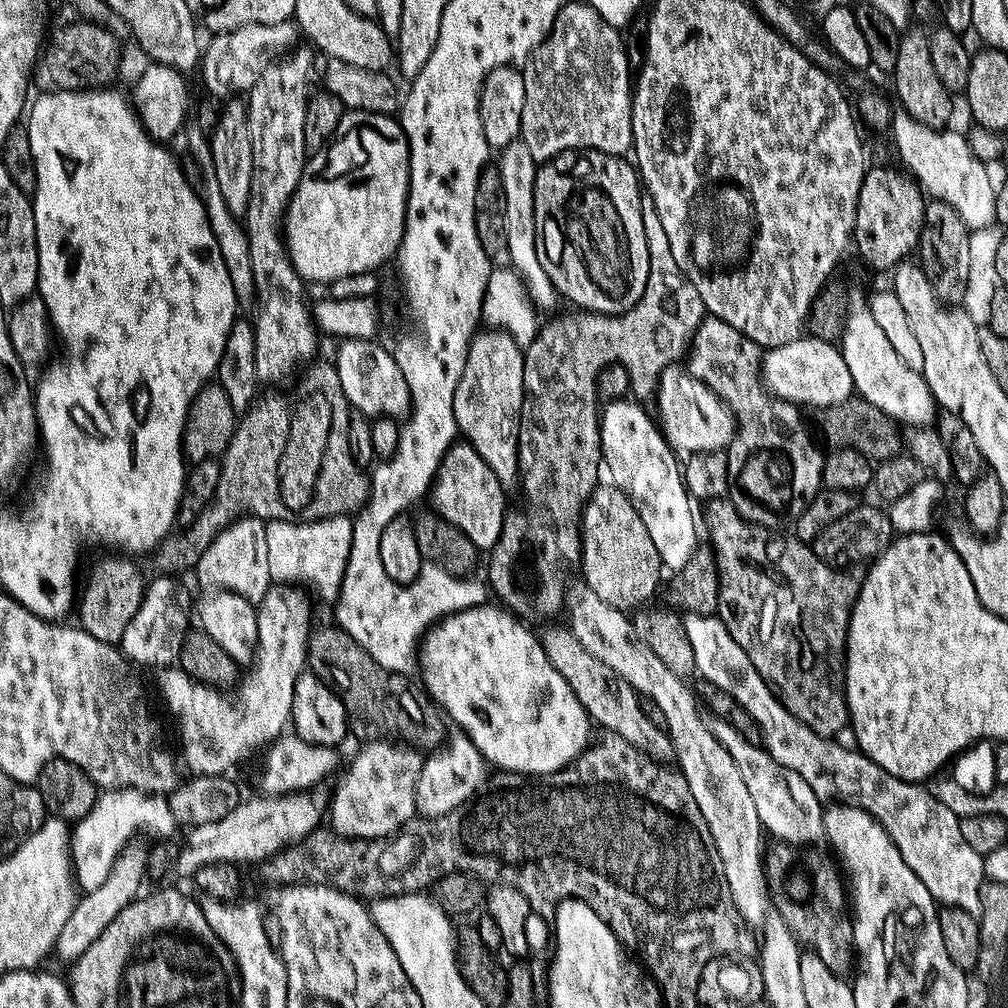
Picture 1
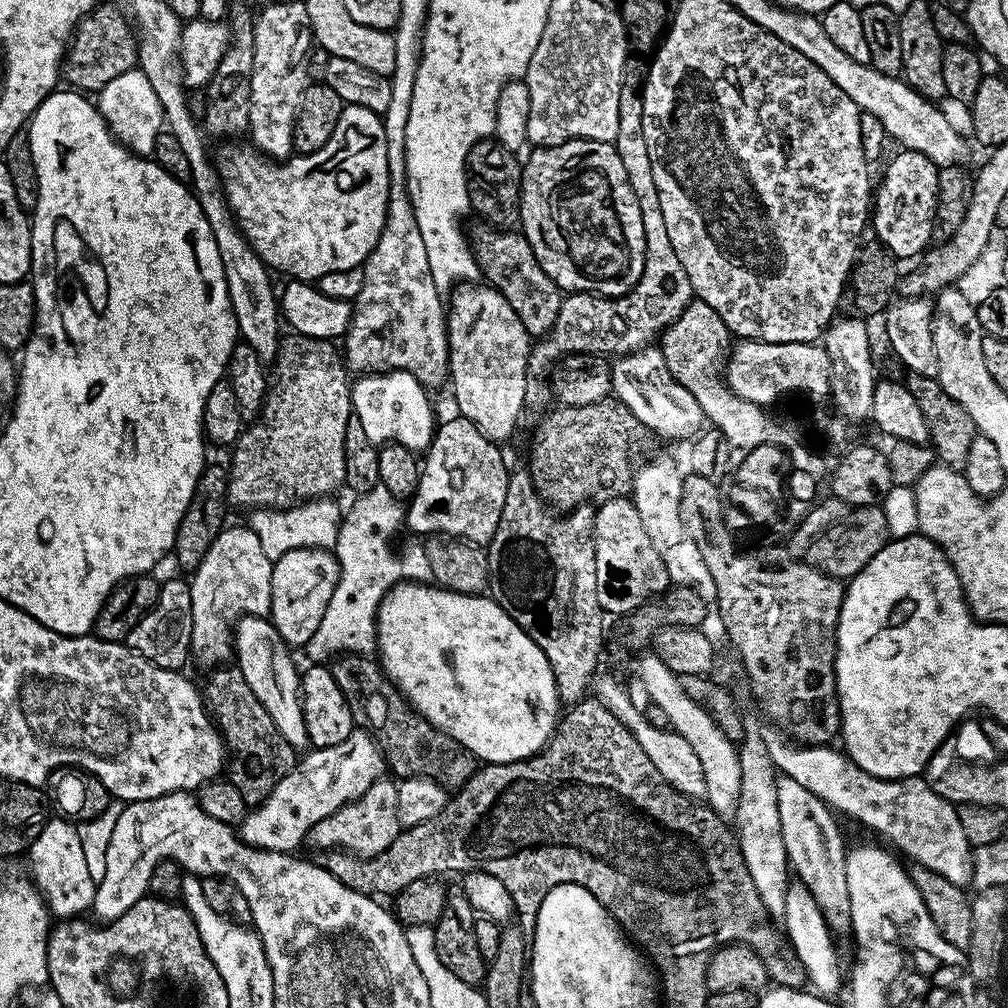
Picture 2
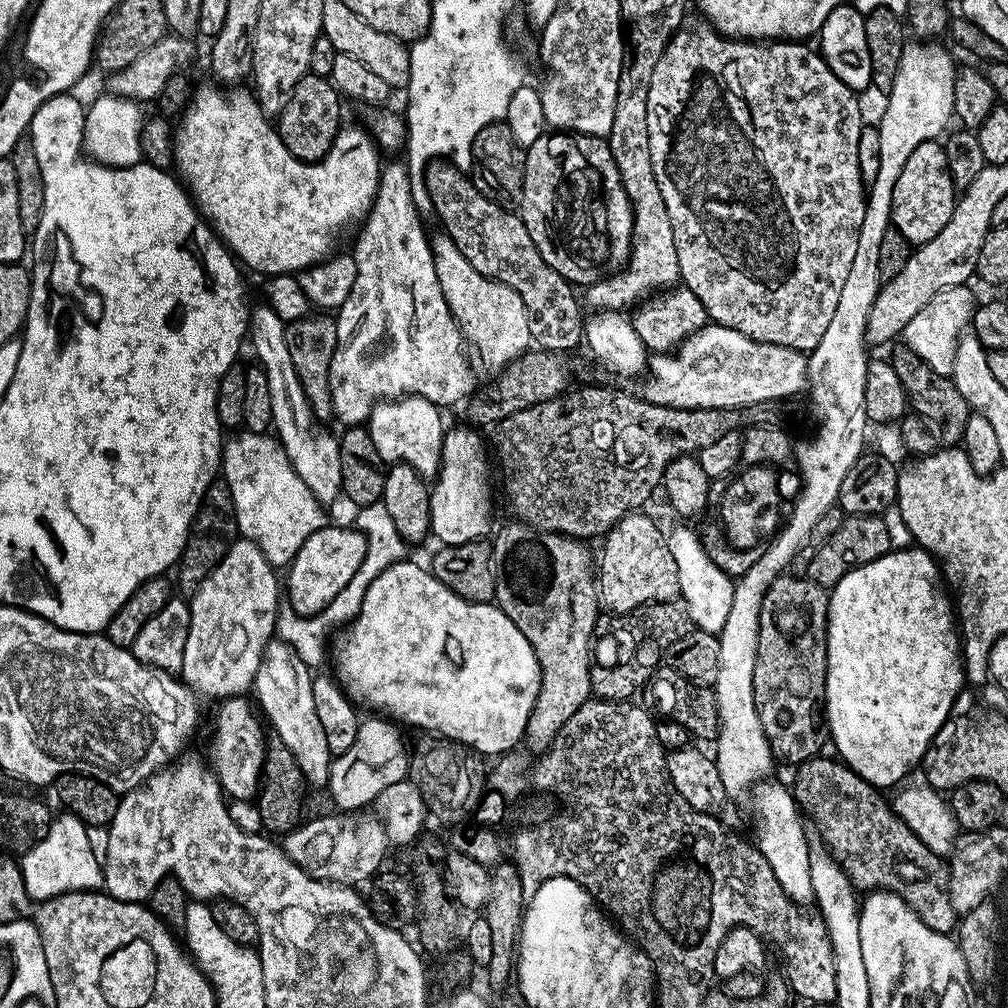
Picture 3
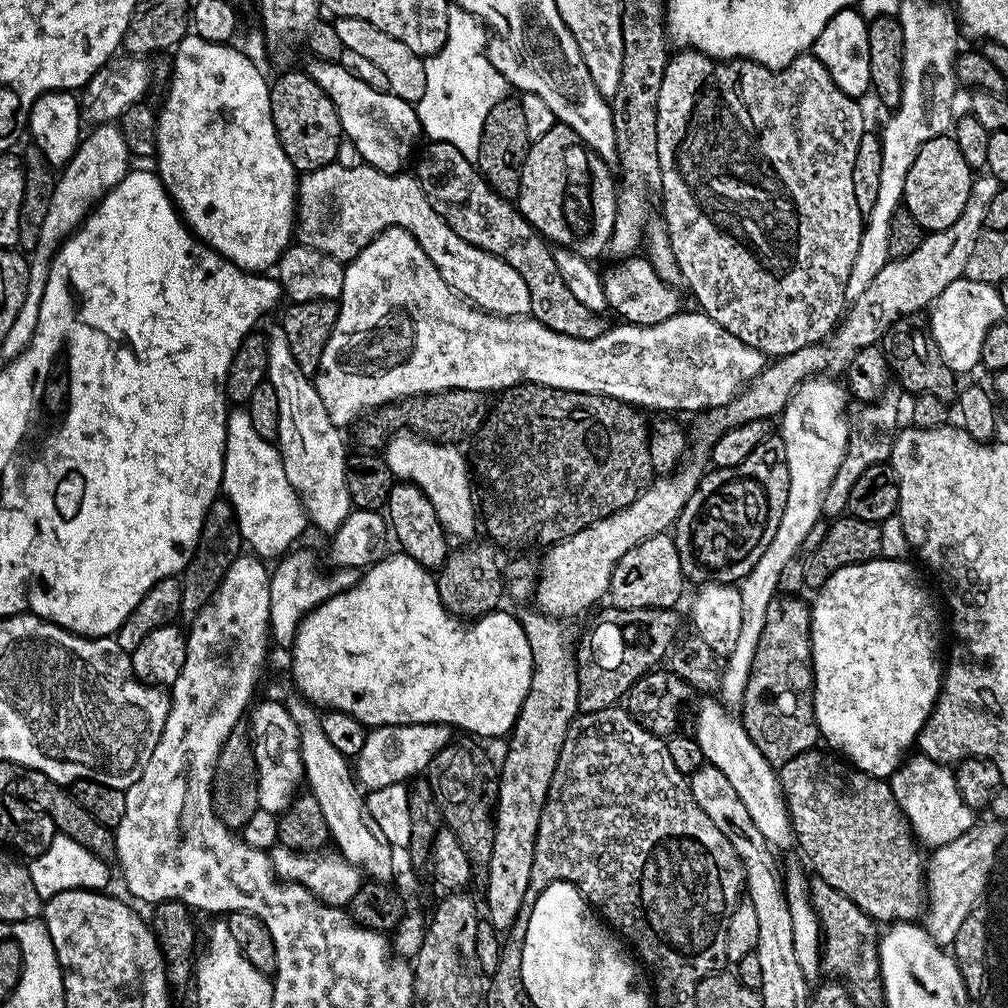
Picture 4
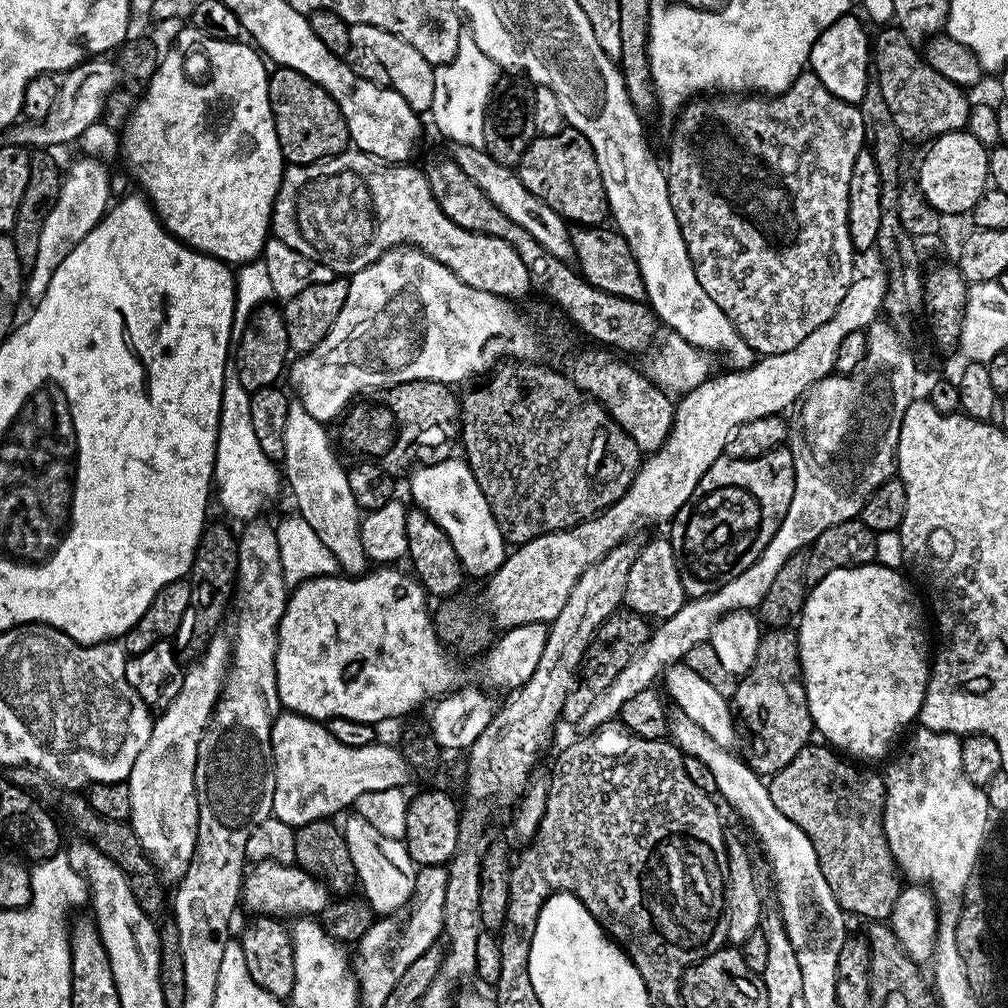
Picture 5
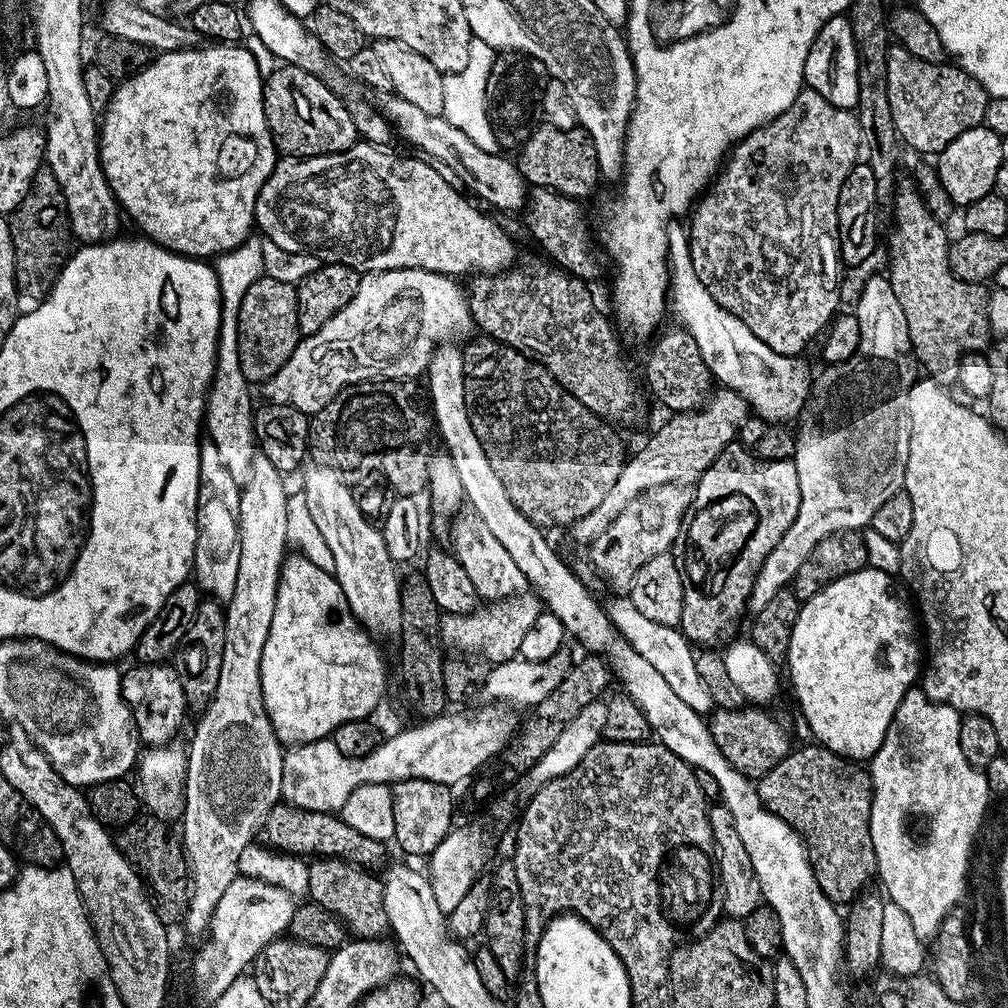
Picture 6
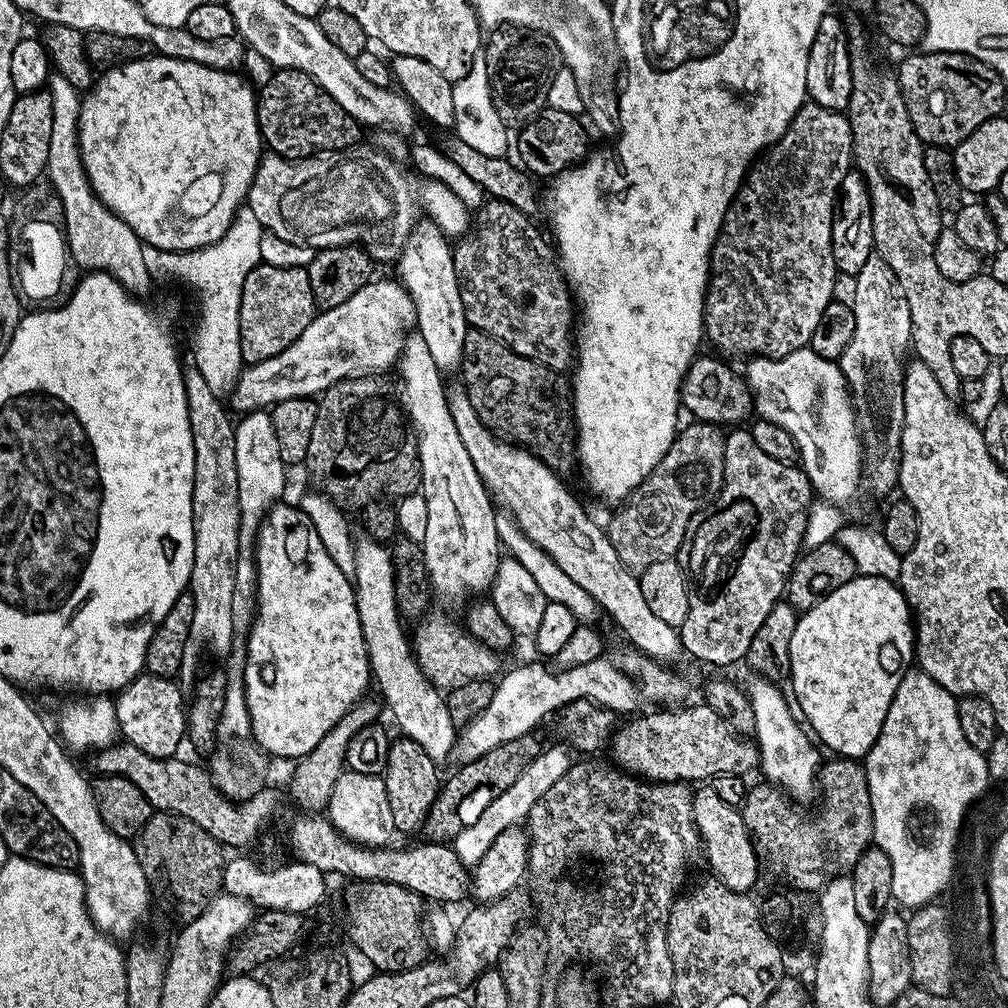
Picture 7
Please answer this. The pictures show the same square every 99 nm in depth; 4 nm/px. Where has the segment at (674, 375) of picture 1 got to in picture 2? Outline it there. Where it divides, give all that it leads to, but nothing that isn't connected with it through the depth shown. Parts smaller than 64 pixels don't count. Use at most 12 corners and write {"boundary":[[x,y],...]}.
{"boundary":[[659,347],[612,364],[614,396],[670,440],[705,427]]}

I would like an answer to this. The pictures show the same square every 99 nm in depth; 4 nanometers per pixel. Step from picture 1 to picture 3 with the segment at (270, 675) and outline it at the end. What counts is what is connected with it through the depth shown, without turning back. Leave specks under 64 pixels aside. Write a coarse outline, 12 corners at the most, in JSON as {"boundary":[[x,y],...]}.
{"boundary":[[355,527],[318,529],[288,565],[286,600],[315,616],[362,566]]}

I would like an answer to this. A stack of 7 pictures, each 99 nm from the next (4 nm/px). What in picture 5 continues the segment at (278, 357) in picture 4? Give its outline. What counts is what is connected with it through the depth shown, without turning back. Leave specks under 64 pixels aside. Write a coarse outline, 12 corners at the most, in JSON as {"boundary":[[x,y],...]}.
{"boundary":[[289,403],[282,476],[348,574],[370,561],[333,437]]}

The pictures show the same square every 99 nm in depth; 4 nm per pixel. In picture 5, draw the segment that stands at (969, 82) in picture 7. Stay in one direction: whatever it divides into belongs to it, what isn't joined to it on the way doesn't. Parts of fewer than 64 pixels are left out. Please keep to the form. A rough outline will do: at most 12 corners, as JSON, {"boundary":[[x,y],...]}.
{"boundary":[[898,26],[870,40],[874,84],[901,137],[968,123],[969,93]]}

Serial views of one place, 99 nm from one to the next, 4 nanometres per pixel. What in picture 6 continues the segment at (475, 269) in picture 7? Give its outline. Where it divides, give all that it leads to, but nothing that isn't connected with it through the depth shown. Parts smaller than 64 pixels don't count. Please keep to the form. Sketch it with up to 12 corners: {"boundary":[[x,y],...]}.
{"boundary":[[551,262],[473,275],[472,324],[612,426],[644,392],[589,285]]}

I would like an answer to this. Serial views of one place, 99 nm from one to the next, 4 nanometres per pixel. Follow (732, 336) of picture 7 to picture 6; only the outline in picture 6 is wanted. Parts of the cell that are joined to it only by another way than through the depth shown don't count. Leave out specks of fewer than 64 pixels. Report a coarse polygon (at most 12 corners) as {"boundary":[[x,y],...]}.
{"boundary":[[807,86],[690,212],[694,274],[799,357],[840,304],[857,113]]}

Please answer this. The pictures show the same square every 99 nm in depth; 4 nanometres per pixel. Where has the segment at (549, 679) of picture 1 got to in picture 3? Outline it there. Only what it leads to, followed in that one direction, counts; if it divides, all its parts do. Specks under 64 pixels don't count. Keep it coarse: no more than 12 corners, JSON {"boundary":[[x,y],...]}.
{"boundary":[[405,558],[336,644],[357,706],[480,753],[524,740],[538,658]]}

